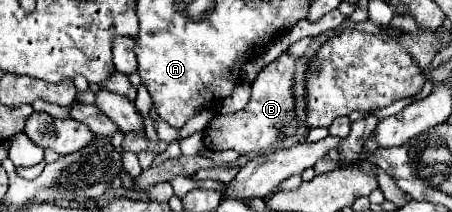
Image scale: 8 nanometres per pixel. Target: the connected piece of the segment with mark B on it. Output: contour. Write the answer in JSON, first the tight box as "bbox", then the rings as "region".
{"bbox":[203,53,297,155],"region":[[[283,53],[273,63],[263,67],[251,85],[253,87],[251,99],[245,105],[245,109],[213,117],[203,129],[203,145],[211,151],[233,149],[239,155],[247,155],[247,153],[265,153],[271,147],[279,147],[279,143],[293,137],[297,133],[297,123],[293,113],[293,93],[291,93],[295,63],[297,57]]]}

